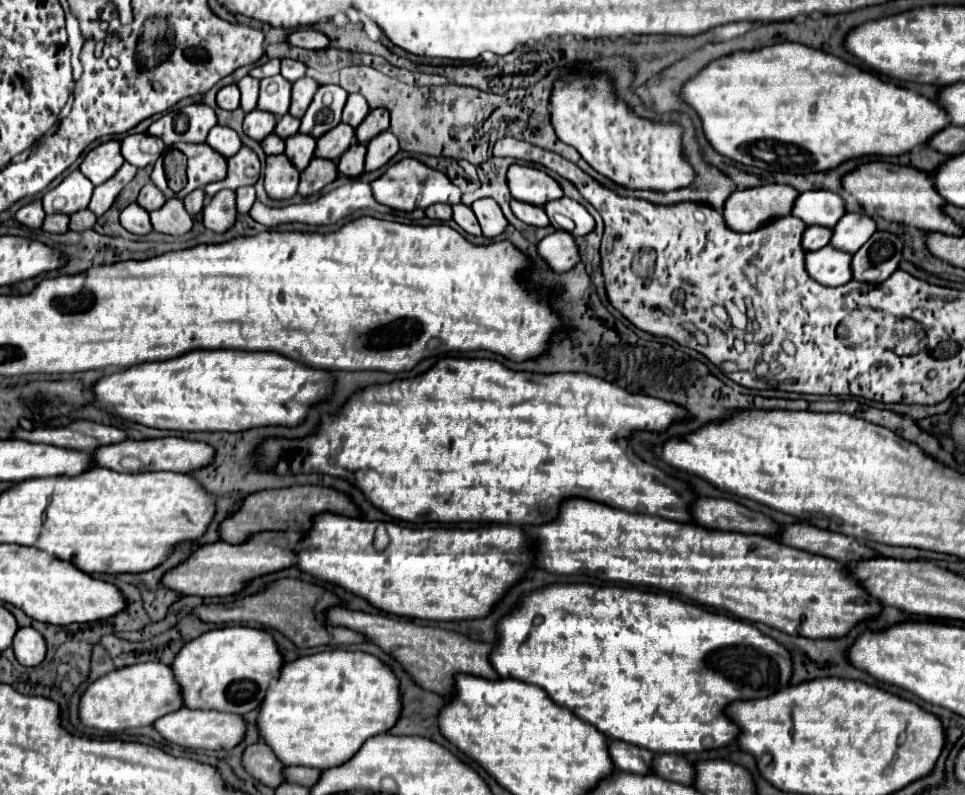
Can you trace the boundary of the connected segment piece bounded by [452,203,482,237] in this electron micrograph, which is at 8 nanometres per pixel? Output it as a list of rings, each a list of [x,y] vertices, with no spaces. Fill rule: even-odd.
[[[454,205],[452,207],[452,211],[454,211],[454,215],[452,215],[452,219],[466,231],[466,233],[470,233],[470,235],[476,235],[476,237],[480,237],[482,235],[482,231],[480,231],[480,225],[478,225],[478,221],[476,221],[476,215],[474,215],[474,211],[470,209],[470,207],[466,207],[466,205]]]

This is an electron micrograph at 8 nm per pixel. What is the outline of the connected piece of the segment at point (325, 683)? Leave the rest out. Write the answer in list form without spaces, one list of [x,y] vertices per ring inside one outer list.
[[[322,651],[282,665],[258,707],[256,727],[282,765],[328,769],[346,763],[366,739],[386,733],[398,719],[396,675],[362,651]]]

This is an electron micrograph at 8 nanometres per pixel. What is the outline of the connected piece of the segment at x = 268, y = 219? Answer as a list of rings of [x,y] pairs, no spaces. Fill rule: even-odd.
[[[360,179],[348,183],[348,185],[340,185],[336,189],[332,189],[330,193],[322,195],[320,199],[316,199],[314,203],[298,203],[298,205],[286,205],[286,207],[266,207],[262,205],[260,201],[256,201],[250,209],[250,217],[266,227],[276,227],[280,223],[292,223],[292,221],[298,221],[298,223],[310,223],[310,225],[332,225],[344,217],[348,217],[350,213],[354,213],[356,209],[374,209],[378,213],[390,213],[392,209],[390,207],[384,207],[380,205],[374,195],[372,195],[372,187],[370,183],[364,183]]]

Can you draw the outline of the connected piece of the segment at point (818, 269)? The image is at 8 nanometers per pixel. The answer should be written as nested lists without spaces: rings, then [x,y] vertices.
[[[826,245],[818,251],[806,253],[806,271],[808,275],[826,285],[826,287],[838,287],[848,283],[850,277],[850,255],[842,251],[834,251],[834,247]]]

